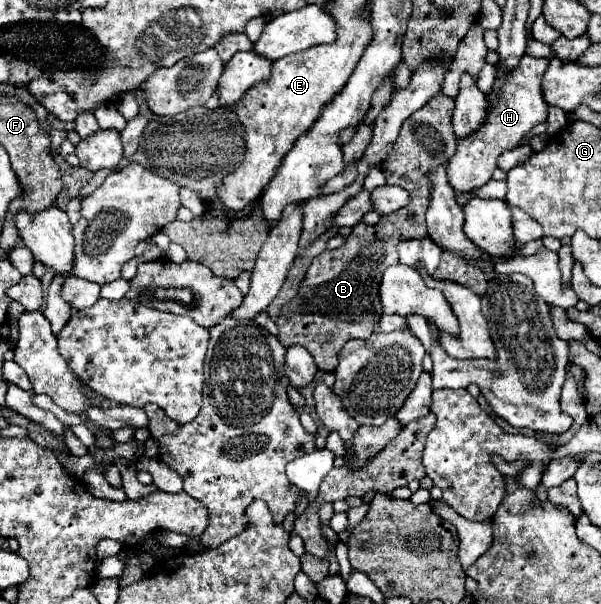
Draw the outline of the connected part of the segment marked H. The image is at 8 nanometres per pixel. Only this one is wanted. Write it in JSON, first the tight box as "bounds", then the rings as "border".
{"bounds":[448,55,550,193],"border":[[[522,55],[520,63],[512,69],[504,67],[504,63],[496,65],[496,77],[488,101],[486,121],[470,135],[458,139],[456,155],[448,161],[448,181],[452,183],[456,193],[468,193],[482,187],[490,181],[498,155],[506,149],[514,149],[522,143],[522,139],[548,117],[548,103],[542,97],[542,77],[550,65],[550,59],[536,59],[530,55]]]}

